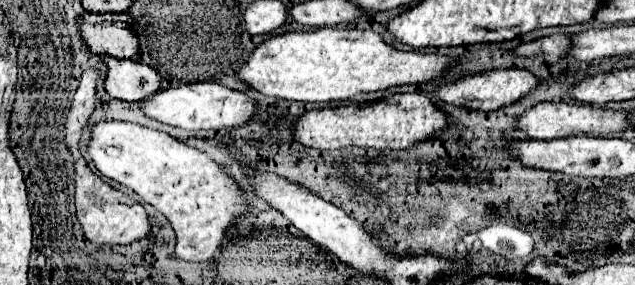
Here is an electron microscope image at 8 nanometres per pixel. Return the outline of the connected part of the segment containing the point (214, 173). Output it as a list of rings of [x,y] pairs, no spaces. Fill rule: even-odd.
[[[98,121],[86,145],[100,175],[132,189],[170,221],[176,233],[178,259],[208,261],[230,225],[248,211],[240,187],[218,163],[168,133],[138,123]]]

